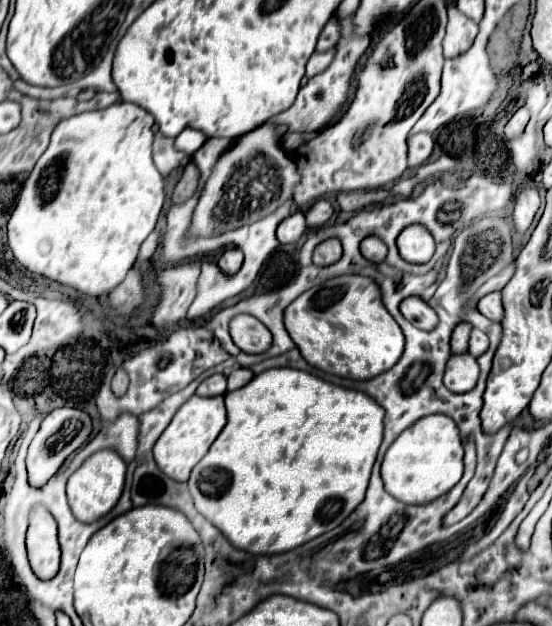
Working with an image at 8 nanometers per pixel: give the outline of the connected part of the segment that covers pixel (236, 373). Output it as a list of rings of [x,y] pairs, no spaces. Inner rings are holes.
[[[233,369],[227,377],[227,391],[235,391],[245,387],[249,381],[253,379],[253,371],[251,369]]]

